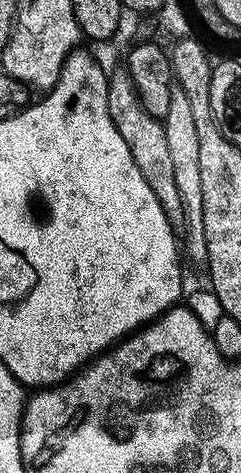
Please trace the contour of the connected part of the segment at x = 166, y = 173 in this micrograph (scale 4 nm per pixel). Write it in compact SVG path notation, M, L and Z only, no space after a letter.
M127 72L112 73L107 85L108 114L118 127L118 135L126 139L130 147L130 155L134 155L134 163L138 163L138 171L142 171L142 179L150 183L150 191L158 199L163 207L168 220L173 223L184 221L184 204L182 195L178 191L178 179L174 179L174 163L170 159L170 146L166 144L166 131L163 120L159 117L151 117L142 107L142 103L136 94L136 88L132 78Z

